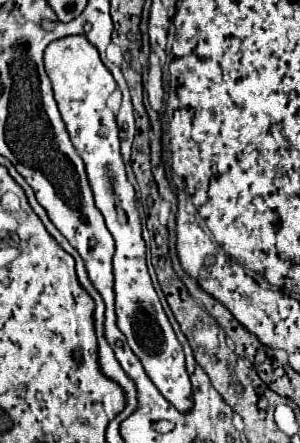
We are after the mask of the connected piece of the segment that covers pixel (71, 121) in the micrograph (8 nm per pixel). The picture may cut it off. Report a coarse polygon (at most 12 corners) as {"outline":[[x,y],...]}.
{"outline":[[85,36],[45,72],[115,240],[115,314],[159,392],[191,402],[183,348],[151,284],[135,190]]}

